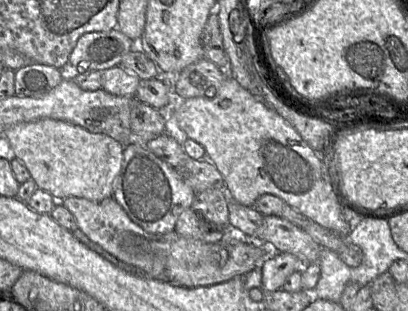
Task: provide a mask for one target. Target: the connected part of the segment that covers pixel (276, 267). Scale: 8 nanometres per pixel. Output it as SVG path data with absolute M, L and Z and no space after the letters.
M286 252L274 253L262 264L261 288L264 291L277 291L290 274L302 268L303 262L297 256Z

